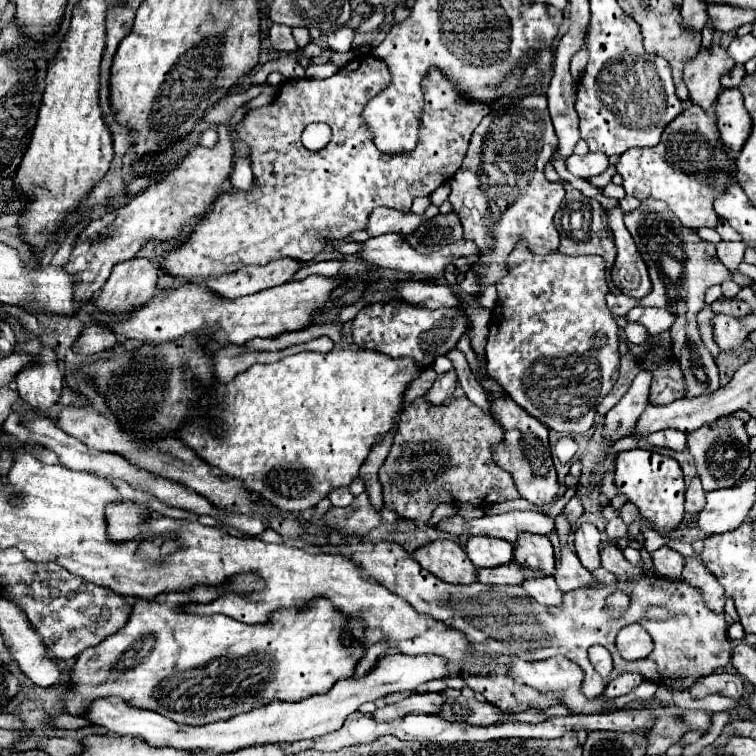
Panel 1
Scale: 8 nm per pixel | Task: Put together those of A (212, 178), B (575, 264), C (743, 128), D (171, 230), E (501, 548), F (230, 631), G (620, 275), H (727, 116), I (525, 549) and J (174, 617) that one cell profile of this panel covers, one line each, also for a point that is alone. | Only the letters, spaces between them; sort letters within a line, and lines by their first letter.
A D
B
C H
E
F J
G
I

